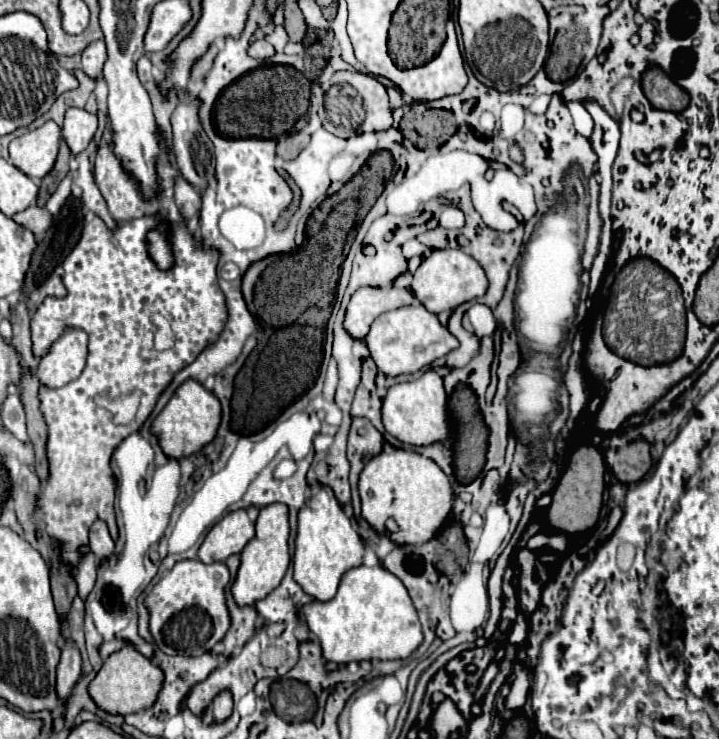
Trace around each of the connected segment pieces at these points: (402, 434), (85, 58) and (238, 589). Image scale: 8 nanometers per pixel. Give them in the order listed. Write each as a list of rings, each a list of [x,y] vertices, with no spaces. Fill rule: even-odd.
[[[426,370],[416,380],[390,386],[386,398],[382,400],[382,424],[386,432],[390,432],[394,438],[398,438],[404,444],[430,446],[434,442],[442,442],[450,432],[442,378],[434,370]]]
[[[104,40],[92,42],[82,52],[82,70],[90,78],[100,78],[102,76],[104,62],[106,62],[106,44],[104,44]]]
[[[272,504],[260,510],[260,516],[256,520],[256,536],[244,546],[240,554],[242,562],[232,584],[232,596],[238,606],[254,606],[254,602],[266,598],[274,588],[280,586],[290,564],[288,532],[288,508],[284,504]]]

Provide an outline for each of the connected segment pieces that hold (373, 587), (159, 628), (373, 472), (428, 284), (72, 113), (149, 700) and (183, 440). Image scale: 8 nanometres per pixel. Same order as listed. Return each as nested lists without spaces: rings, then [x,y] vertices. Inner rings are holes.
[[[364,564],[350,568],[342,576],[340,588],[332,600],[314,600],[302,608],[302,614],[310,632],[320,640],[322,652],[328,652],[326,660],[332,660],[336,664],[344,664],[340,660],[342,656],[336,654],[336,658],[330,658],[330,652],[346,652],[346,656],[364,656],[364,660],[398,660],[408,658],[422,644],[420,620],[416,616],[416,608],[408,596],[408,590],[392,572],[384,570],[384,566],[380,564],[374,568],[368,568]]]
[[[200,560],[176,562],[168,576],[164,576],[144,600],[150,612],[150,634],[156,646],[168,656],[200,656],[212,652],[230,628],[230,614],[226,608],[224,588],[230,572],[224,562],[204,564]]]
[[[394,448],[394,452],[380,452],[360,472],[360,498],[362,516],[378,532],[386,532],[384,522],[394,518],[398,524],[396,534],[388,534],[396,544],[424,544],[442,528],[452,512],[452,486],[440,466],[412,450]]]
[[[431,249],[432,254],[422,260],[418,270],[414,272],[412,280],[412,294],[430,310],[432,314],[444,312],[444,310],[454,310],[462,302],[468,302],[472,298],[478,298],[486,292],[488,280],[482,270],[482,266],[462,250],[436,250]]]
[[[70,108],[66,112],[62,126],[62,140],[68,144],[72,154],[80,154],[94,138],[96,128],[98,128],[96,114],[88,114],[86,110],[80,108]]]
[[[124,646],[122,650],[110,654],[96,678],[88,686],[90,698],[96,702],[96,706],[108,714],[134,714],[138,710],[150,708],[156,702],[156,696],[160,692],[164,680],[164,672],[148,658],[144,658],[134,646]]]
[[[186,380],[184,384],[180,384],[176,388],[174,396],[168,400],[164,410],[156,416],[156,420],[150,426],[150,432],[158,438],[162,452],[168,458],[178,460],[182,456],[190,456],[190,454],[198,452],[208,442],[212,442],[212,438],[216,436],[218,424],[220,424],[220,402],[218,402],[218,398],[212,392],[208,392],[200,382]]]

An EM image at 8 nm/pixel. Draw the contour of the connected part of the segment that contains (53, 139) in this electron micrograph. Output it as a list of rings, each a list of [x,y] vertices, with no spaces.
[[[48,120],[40,128],[30,130],[10,142],[10,160],[26,176],[40,180],[52,170],[58,154],[58,144],[60,126]]]

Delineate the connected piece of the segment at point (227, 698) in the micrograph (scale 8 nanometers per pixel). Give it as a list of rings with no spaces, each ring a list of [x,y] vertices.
[[[222,690],[214,698],[214,720],[222,722],[224,718],[228,718],[230,712],[232,712],[232,694],[228,690]]]

